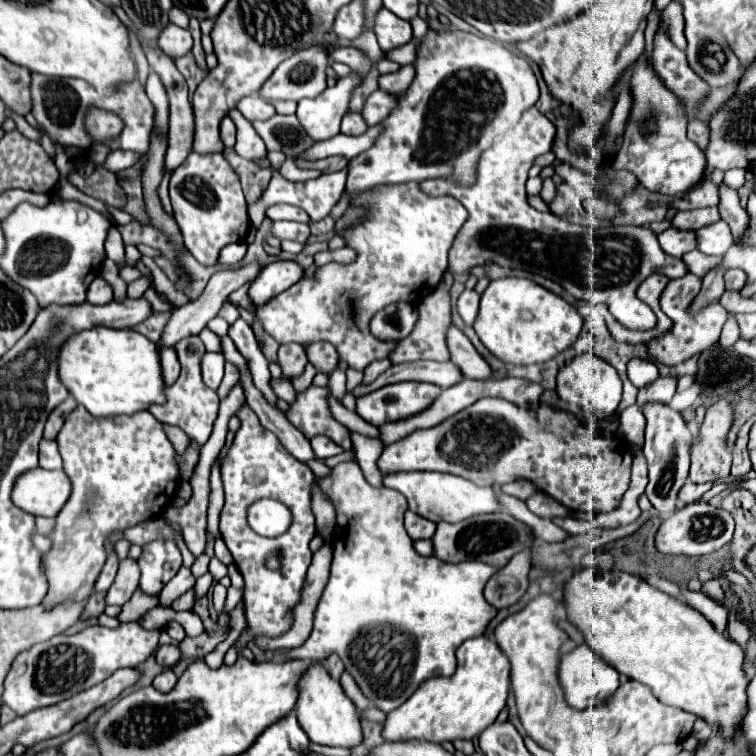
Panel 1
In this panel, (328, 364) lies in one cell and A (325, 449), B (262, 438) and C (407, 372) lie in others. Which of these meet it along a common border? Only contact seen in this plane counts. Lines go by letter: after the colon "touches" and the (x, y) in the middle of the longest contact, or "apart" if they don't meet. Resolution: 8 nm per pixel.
A: apart
B: apart
C: apart

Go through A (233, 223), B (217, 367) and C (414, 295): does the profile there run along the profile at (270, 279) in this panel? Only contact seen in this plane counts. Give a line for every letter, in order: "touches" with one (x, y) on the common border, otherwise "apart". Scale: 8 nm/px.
A: apart
B: apart
C: touches (278, 293)

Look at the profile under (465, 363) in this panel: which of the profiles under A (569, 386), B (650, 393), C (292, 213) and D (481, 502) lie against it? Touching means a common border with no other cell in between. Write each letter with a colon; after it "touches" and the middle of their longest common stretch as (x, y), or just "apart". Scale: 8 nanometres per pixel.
A: apart
B: apart
C: apart
D: apart

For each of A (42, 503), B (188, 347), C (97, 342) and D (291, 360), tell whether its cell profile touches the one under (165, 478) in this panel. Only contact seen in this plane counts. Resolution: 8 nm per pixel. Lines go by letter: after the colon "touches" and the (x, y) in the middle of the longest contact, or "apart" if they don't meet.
A: touches (69, 492)
B: touches (153, 416)
C: touches (108, 416)
D: apart

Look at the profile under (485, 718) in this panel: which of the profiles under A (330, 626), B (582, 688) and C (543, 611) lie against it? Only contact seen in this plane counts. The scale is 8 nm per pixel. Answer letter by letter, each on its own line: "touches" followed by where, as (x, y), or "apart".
A: touches (438, 675)
B: apart
C: touches (507, 659)

